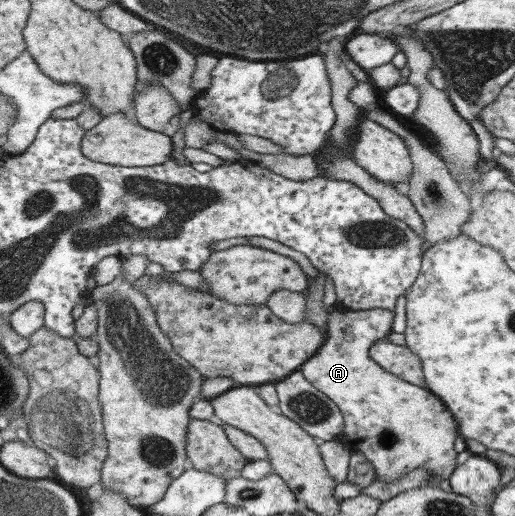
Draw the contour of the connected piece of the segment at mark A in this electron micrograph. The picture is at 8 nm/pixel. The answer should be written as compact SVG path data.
M335 308L326 319L323 344L298 372L335 403L342 416L342 444L371 463L376 480L391 482L414 468L424 468L432 476L431 486L435 486L449 478L456 467L453 442L458 436L458 424L435 395L385 372L369 357L369 348L392 331L393 316L389 310L337 312Z

